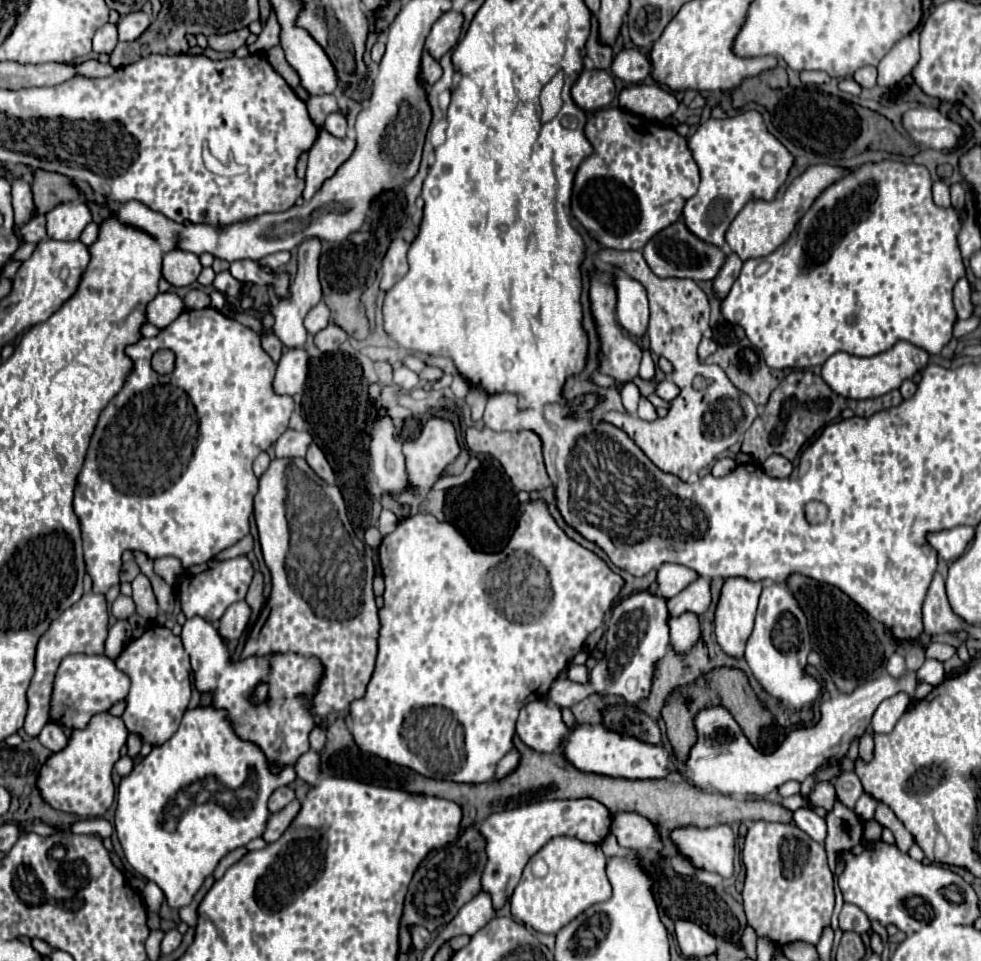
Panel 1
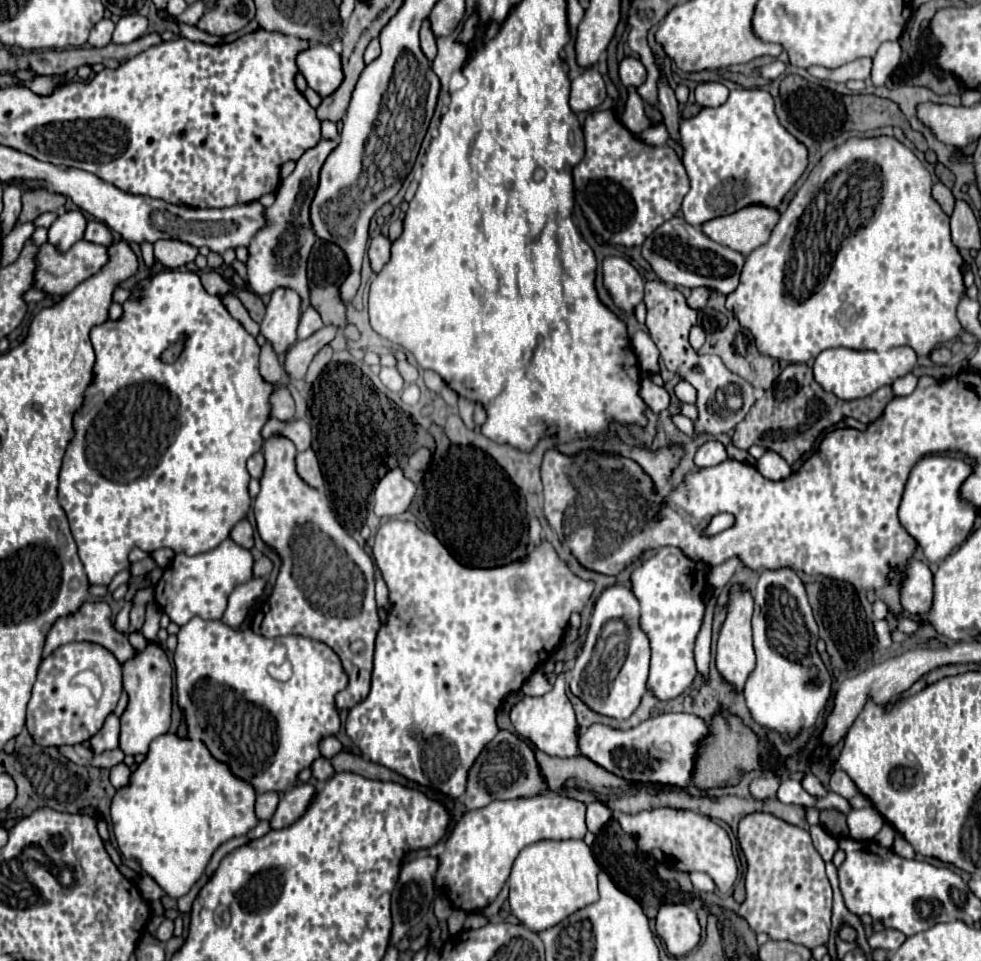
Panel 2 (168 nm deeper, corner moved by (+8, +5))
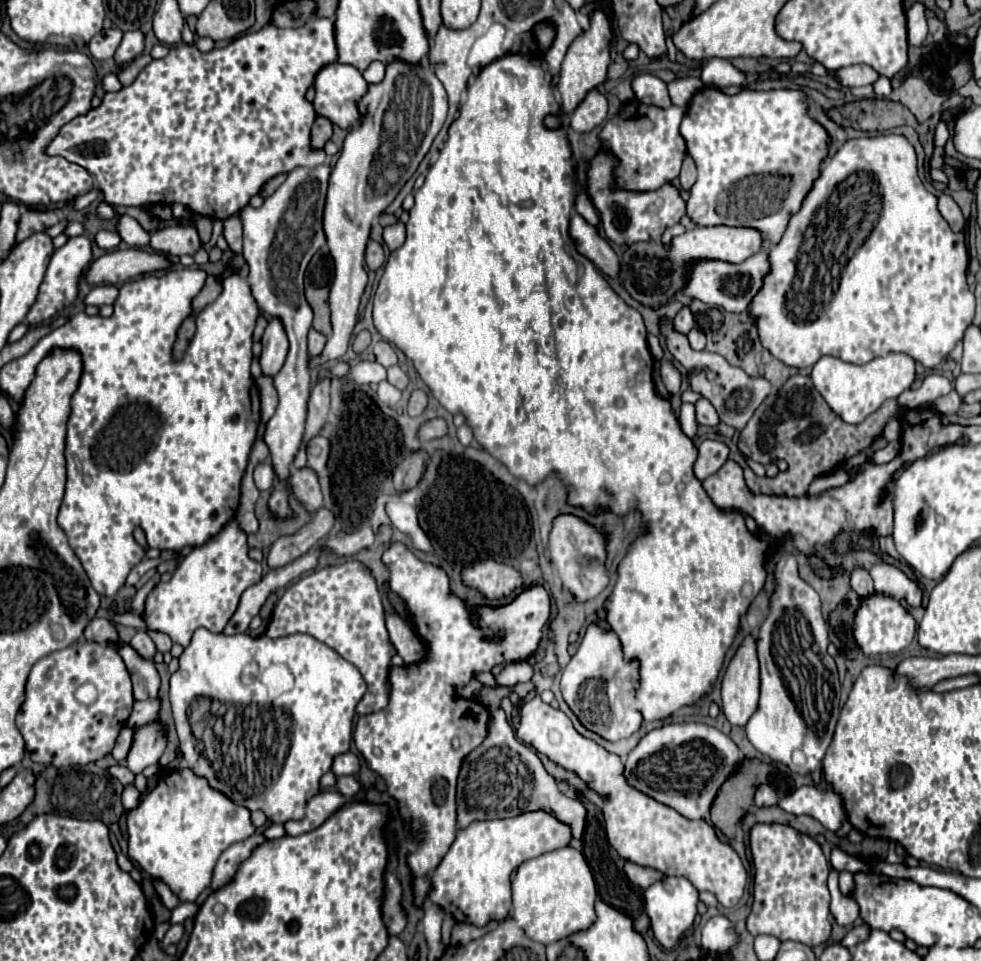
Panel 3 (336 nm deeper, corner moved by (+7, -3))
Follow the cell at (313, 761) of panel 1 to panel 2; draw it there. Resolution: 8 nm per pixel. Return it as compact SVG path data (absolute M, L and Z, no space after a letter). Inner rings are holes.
M324 757L314 759L314 763L310 765L310 771L312 771L312 777L314 777L314 779L318 779L320 783L324 783L326 779L330 779L330 777L332 777L332 773L334 773L334 769L332 769L330 761L328 761L328 759L324 759Z

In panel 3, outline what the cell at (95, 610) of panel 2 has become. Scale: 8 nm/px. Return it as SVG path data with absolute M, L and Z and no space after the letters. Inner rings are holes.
M121 645L119 653L127 665L127 671L131 673L135 699L143 701L143 699L157 697L159 687L161 687L161 677L155 669L155 663L153 661L139 661L139 657L135 657L135 653L131 653L131 649L127 649L127 645Z

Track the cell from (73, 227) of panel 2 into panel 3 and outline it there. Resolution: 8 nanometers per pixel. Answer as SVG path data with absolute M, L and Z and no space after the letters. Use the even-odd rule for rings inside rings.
M87 235L71 237L65 247L57 249L57 251L53 253L53 257L51 257L49 267L47 267L45 279L43 279L41 289L39 289L39 295L37 295L37 301L35 301L35 305L29 309L25 321L27 321L29 325L39 325L41 321L53 317L53 315L59 313L61 309L73 305L75 299L77 299L77 293L79 293L81 275L83 275L85 267L91 263L91 259L93 259L93 251L91 251L91 241L89 241Z

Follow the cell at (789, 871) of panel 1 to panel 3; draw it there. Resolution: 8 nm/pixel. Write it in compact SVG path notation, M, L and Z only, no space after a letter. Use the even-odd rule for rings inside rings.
M755 825L751 829L751 853L755 861L753 911L747 929L753 935L773 935L781 941L799 941L805 945L825 943L831 935L829 921L829 865L821 847L789 825Z

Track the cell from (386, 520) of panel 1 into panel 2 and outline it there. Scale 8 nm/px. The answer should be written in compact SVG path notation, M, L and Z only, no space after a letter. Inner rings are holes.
M400 467L390 469L374 489L374 497L376 497L374 513L380 519L388 519L404 513L414 497L414 491L416 491L414 483L404 475Z

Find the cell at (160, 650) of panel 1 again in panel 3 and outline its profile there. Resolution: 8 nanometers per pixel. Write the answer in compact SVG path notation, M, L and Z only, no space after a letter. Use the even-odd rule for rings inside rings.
M151 721L135 729L135 741L127 757L127 767L133 773L141 773L145 767L157 765L163 751L165 751L163 727L159 725L159 721Z

